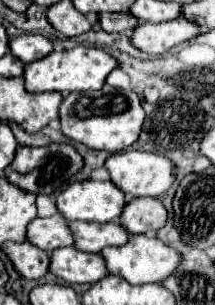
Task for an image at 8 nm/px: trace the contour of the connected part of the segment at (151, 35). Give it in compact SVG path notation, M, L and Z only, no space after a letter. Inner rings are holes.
M178 17L166 23L142 23L134 27L130 43L148 55L162 55L170 47L188 41L194 35L198 35L198 25Z

